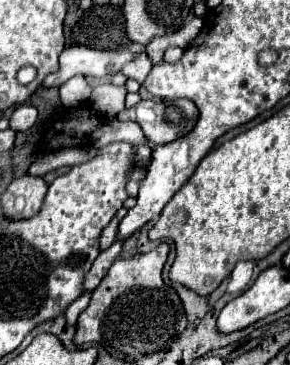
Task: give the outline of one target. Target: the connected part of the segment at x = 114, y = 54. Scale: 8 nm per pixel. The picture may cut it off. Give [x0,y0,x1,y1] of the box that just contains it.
[44,45,134,87]

